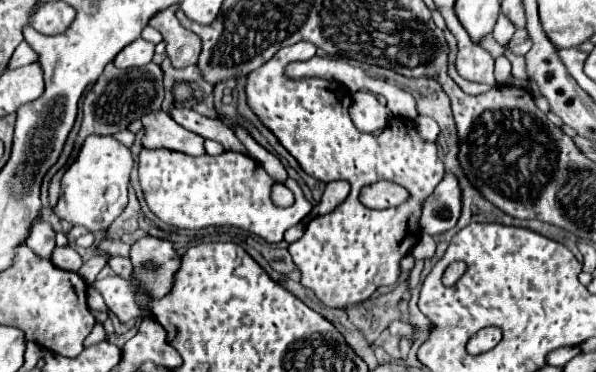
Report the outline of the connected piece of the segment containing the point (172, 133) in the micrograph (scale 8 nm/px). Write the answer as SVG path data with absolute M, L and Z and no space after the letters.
M154 111L142 117L146 135L142 139L144 147L166 147L172 151L182 151L186 155L204 155L204 139L182 125L178 125L168 113Z

